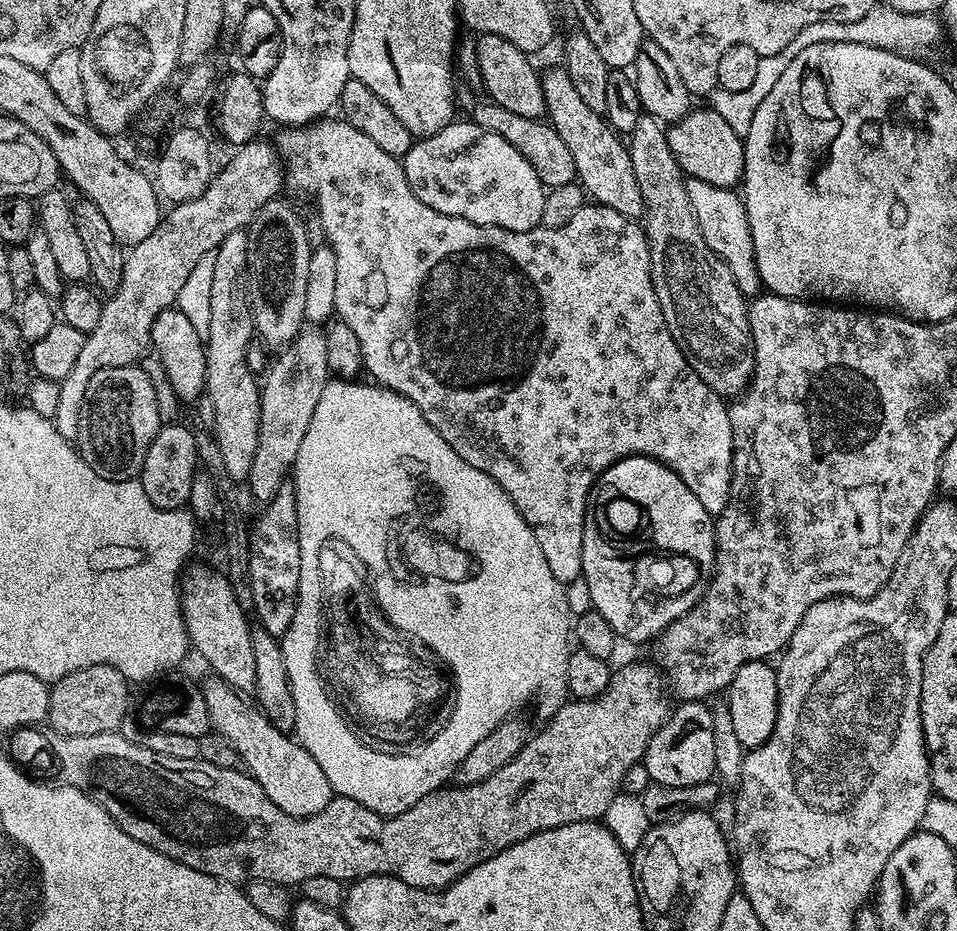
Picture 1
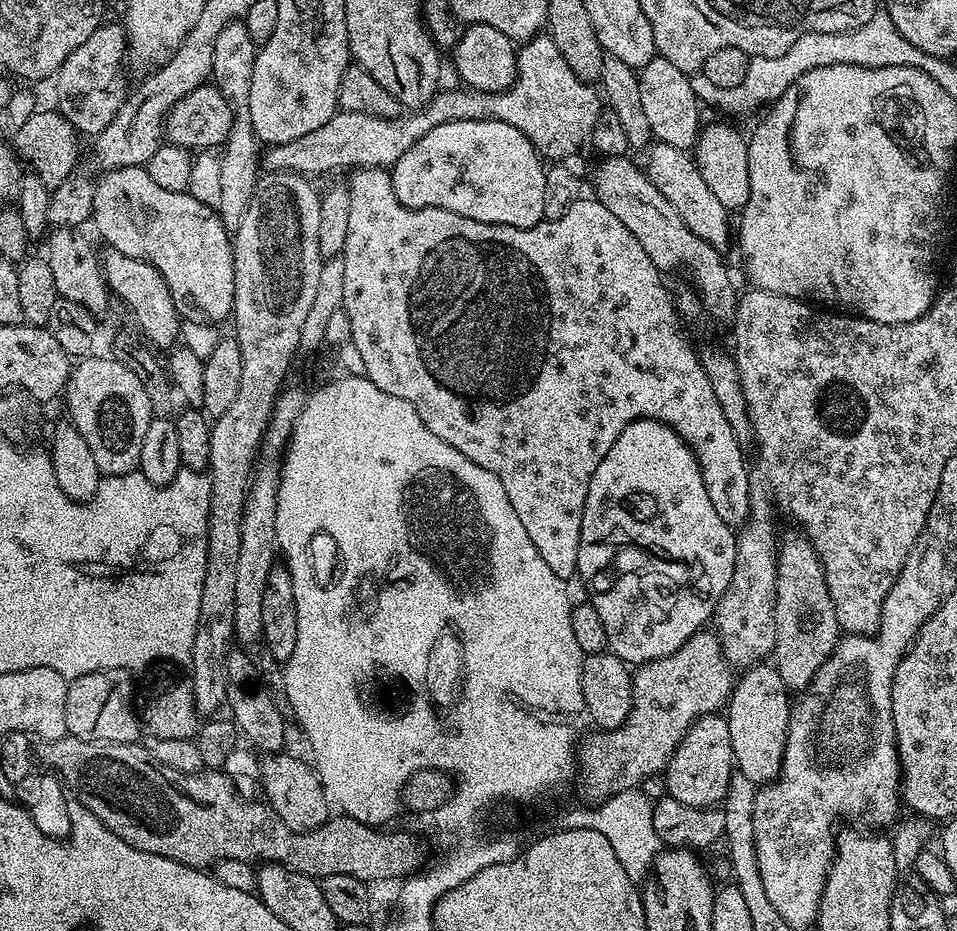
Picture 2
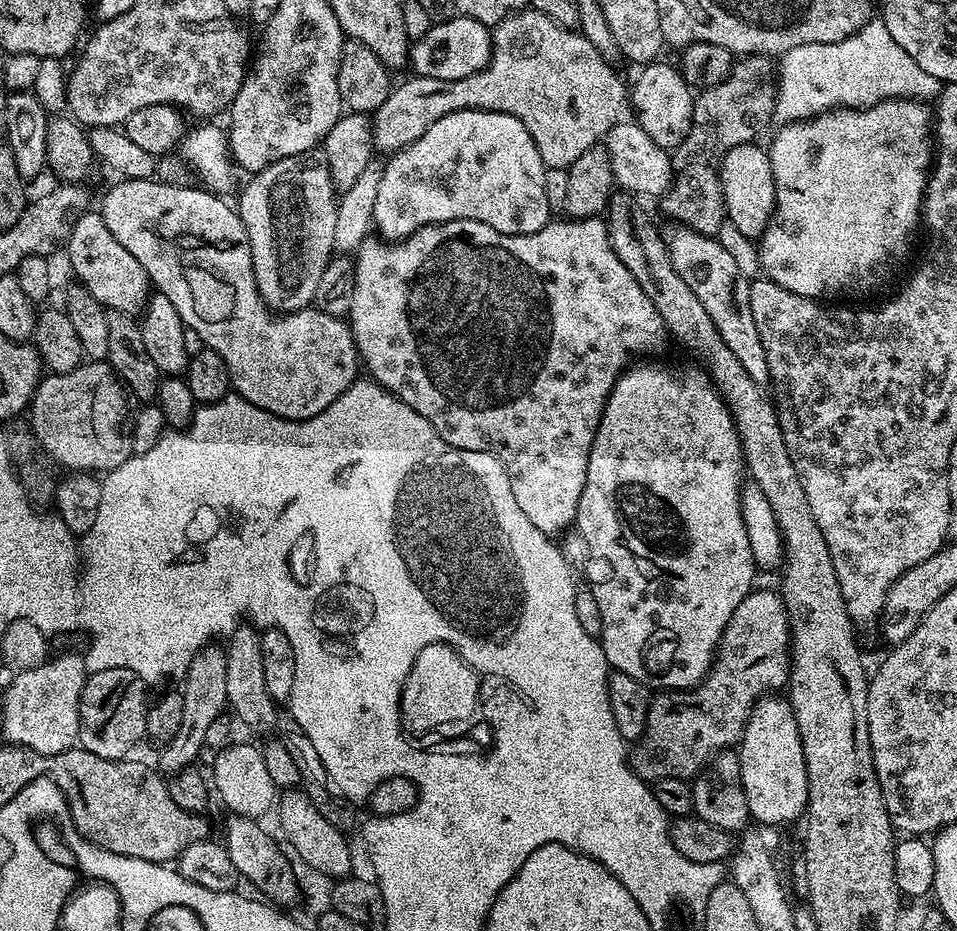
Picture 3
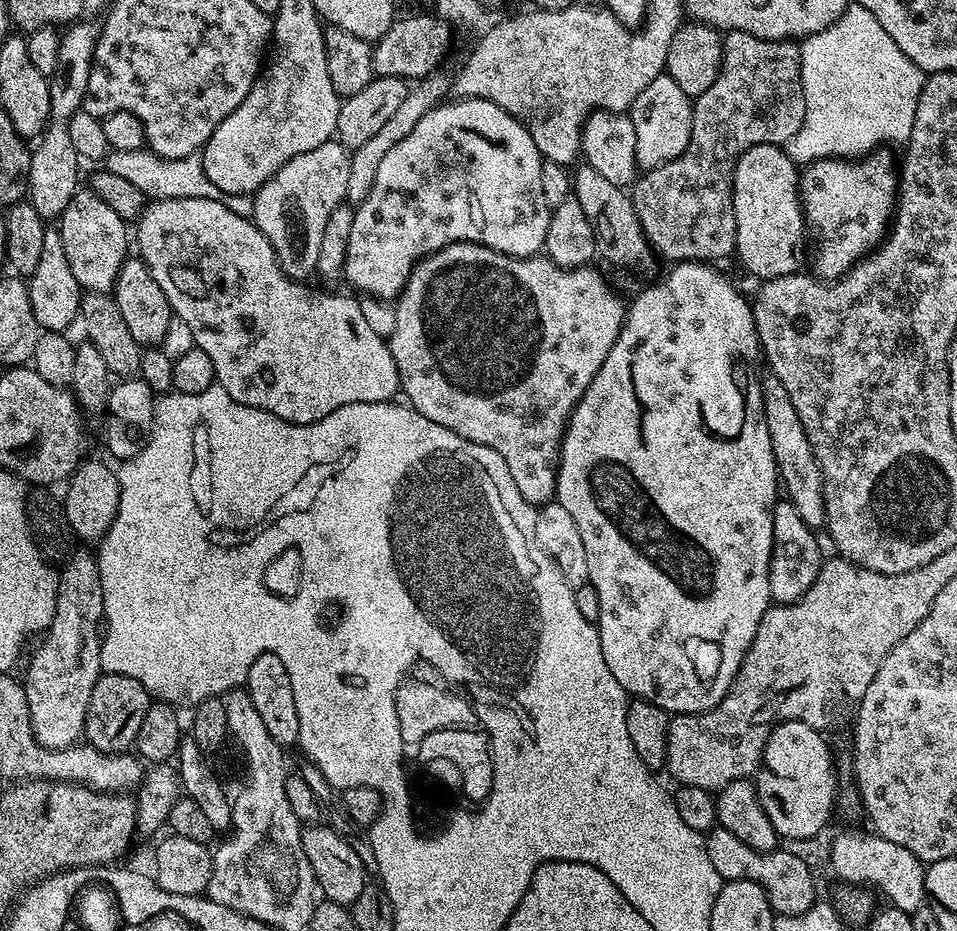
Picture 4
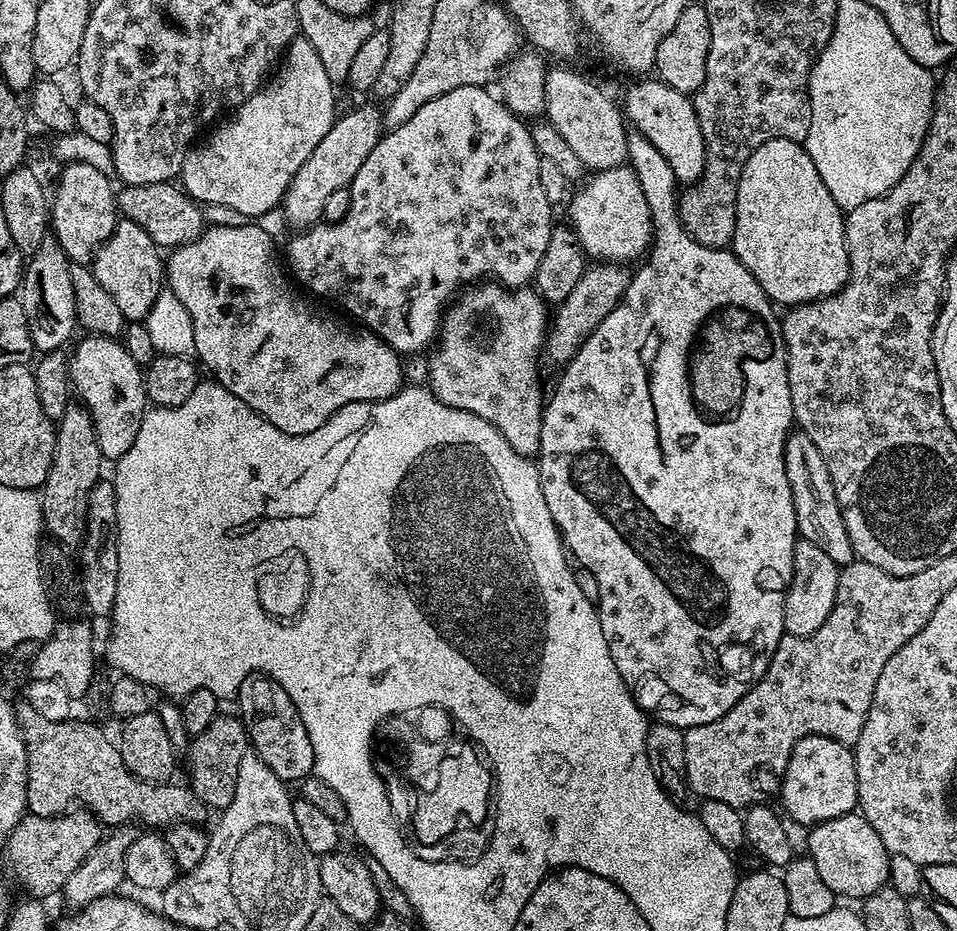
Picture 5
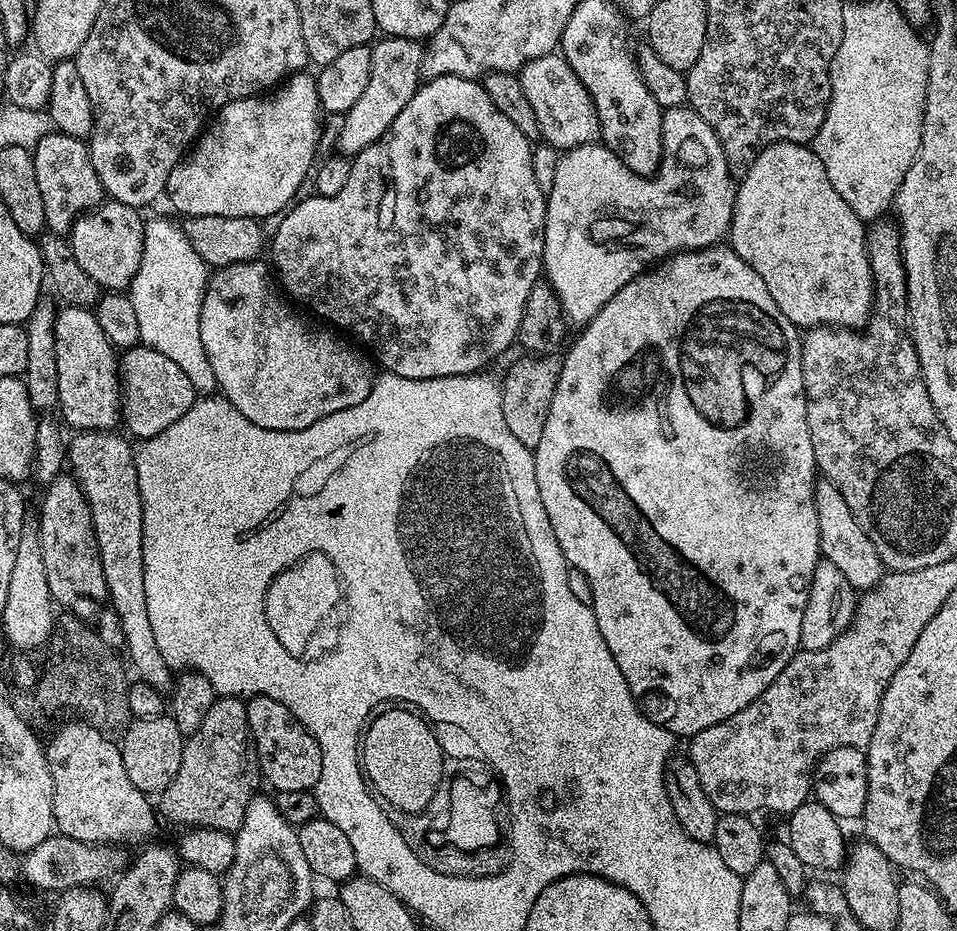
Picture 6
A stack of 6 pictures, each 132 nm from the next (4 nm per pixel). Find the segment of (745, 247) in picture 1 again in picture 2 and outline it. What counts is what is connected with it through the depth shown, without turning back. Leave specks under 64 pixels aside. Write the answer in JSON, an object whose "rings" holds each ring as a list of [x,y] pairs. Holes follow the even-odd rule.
{"rings":[[[656,142],[647,149],[646,155],[646,171],[650,182],[654,182],[662,198],[666,198],[670,206],[678,210],[682,222],[686,222],[686,226],[690,226],[690,230],[694,230],[694,234],[702,238],[702,242],[710,242],[710,246],[721,250],[727,249],[728,239],[731,236],[733,239],[734,236],[733,221],[732,224],[728,221],[730,209],[722,206],[722,202],[718,202],[718,197],[710,190],[710,186],[706,186],[706,178],[702,178],[693,153],[678,146]]]}

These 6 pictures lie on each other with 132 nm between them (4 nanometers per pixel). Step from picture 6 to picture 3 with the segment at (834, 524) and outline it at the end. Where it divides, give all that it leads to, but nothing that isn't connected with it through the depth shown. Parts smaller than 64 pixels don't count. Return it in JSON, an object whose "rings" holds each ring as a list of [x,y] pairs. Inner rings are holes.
{"rings":[[[676,226],[673,229],[673,232],[666,236],[666,245],[670,262],[674,264],[674,270],[678,270],[678,278],[682,278],[682,282],[686,282],[686,286],[690,286],[690,290],[694,290],[694,294],[698,298],[698,302],[702,302],[706,314],[710,314],[710,322],[714,322],[718,334],[722,334],[722,342],[726,342],[726,346],[730,346],[730,350],[737,356],[738,362],[742,362],[746,374],[750,374],[750,378],[761,386],[767,385],[769,379],[766,350],[762,346],[762,338],[759,336],[758,326],[754,322],[754,310],[750,310],[749,277],[744,277],[744,272],[740,269],[735,254],[726,245],[719,244],[716,236],[704,236],[692,228],[683,226]]]}

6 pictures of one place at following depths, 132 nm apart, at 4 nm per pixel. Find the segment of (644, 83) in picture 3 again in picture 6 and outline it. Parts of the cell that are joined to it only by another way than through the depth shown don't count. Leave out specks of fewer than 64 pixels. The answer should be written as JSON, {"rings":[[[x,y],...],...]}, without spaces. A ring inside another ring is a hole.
{"rings":[[[681,106],[664,112],[662,122],[664,157],[660,159],[660,171],[655,176],[639,176],[627,170],[620,172],[568,172],[568,160],[561,158],[554,173],[554,190],[546,194],[546,218],[544,219],[543,275],[551,284],[564,307],[565,317],[577,326],[594,319],[598,310],[626,282],[640,275],[649,266],[677,253],[710,248],[721,243],[729,235],[732,211],[736,201],[734,177],[728,172],[724,147],[718,142],[718,134],[702,122],[694,109]]]}

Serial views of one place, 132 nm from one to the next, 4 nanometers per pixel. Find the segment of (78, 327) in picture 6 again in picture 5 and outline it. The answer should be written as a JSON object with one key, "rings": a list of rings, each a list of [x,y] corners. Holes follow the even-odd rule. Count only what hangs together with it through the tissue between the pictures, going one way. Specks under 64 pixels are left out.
{"rings":[[[91,334],[83,338],[85,340],[75,341],[76,349],[70,352],[68,370],[72,386],[75,395],[92,415],[98,446],[105,461],[115,462],[126,454],[126,450],[130,450],[130,446],[134,446],[138,426],[142,426],[142,418],[150,404],[148,393],[144,390],[144,372],[141,365],[130,358],[119,339]]]}

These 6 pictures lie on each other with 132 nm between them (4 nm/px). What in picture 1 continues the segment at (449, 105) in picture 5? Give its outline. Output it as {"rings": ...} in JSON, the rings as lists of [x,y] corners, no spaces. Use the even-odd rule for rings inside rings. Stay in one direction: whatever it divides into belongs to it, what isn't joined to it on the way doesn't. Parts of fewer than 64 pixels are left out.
{"rings":[[[453,122],[447,124],[442,130],[438,130],[438,134],[417,139],[415,143],[413,143],[412,149],[403,156],[402,163],[404,165],[404,173],[406,174],[406,182],[410,182],[410,190],[414,190],[414,194],[418,194],[419,200],[426,202],[426,206],[430,206],[430,210],[438,210],[438,214],[453,216],[454,218],[466,218],[475,224],[498,226],[502,230],[514,230],[515,232],[525,232],[531,228],[541,227],[542,202],[544,201],[546,187],[543,182],[539,180],[537,174],[534,172],[534,168],[530,166],[530,162],[528,162],[514,146],[506,142],[506,138],[499,137],[498,134],[492,134],[489,130],[480,129],[478,125],[473,122],[466,122],[466,124]]]}

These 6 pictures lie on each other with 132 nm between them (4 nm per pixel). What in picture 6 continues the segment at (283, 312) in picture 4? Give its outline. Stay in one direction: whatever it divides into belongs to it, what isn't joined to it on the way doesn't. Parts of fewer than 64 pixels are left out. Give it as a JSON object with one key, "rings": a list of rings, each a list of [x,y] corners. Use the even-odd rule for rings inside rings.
{"rings":[[[260,263],[231,264],[225,268],[215,269],[208,277],[208,286],[204,290],[204,301],[202,302],[201,310],[201,342],[202,346],[205,347],[206,358],[209,359],[209,373],[212,373],[216,379],[216,388],[234,407],[242,410],[242,414],[246,418],[250,418],[250,422],[254,422],[266,430],[282,430],[283,432],[306,430],[306,426],[314,426],[314,422],[326,418],[338,410],[350,410],[350,406],[358,406],[358,402],[362,402],[362,398],[366,398],[366,394],[370,394],[372,389],[374,379],[374,371],[372,372],[372,368],[374,369],[373,361],[367,355],[364,355],[365,357],[359,356],[354,349],[347,348],[338,337],[331,336],[327,332],[327,330],[329,331],[327,327],[324,327],[325,329],[311,328],[291,308],[293,305],[282,295],[281,289],[274,283],[274,276],[270,271],[269,265],[267,263],[265,263],[266,265]]]}

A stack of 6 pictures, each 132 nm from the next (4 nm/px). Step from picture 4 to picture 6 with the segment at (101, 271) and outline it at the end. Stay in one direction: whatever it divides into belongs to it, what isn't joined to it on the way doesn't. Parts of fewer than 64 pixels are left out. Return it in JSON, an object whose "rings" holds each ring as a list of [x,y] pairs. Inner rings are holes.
{"rings":[[[54,130],[36,144],[32,157],[38,174],[38,191],[42,193],[42,206],[46,210],[44,227],[49,232],[68,234],[76,220],[85,212],[91,212],[106,196],[88,145],[84,140]]]}

